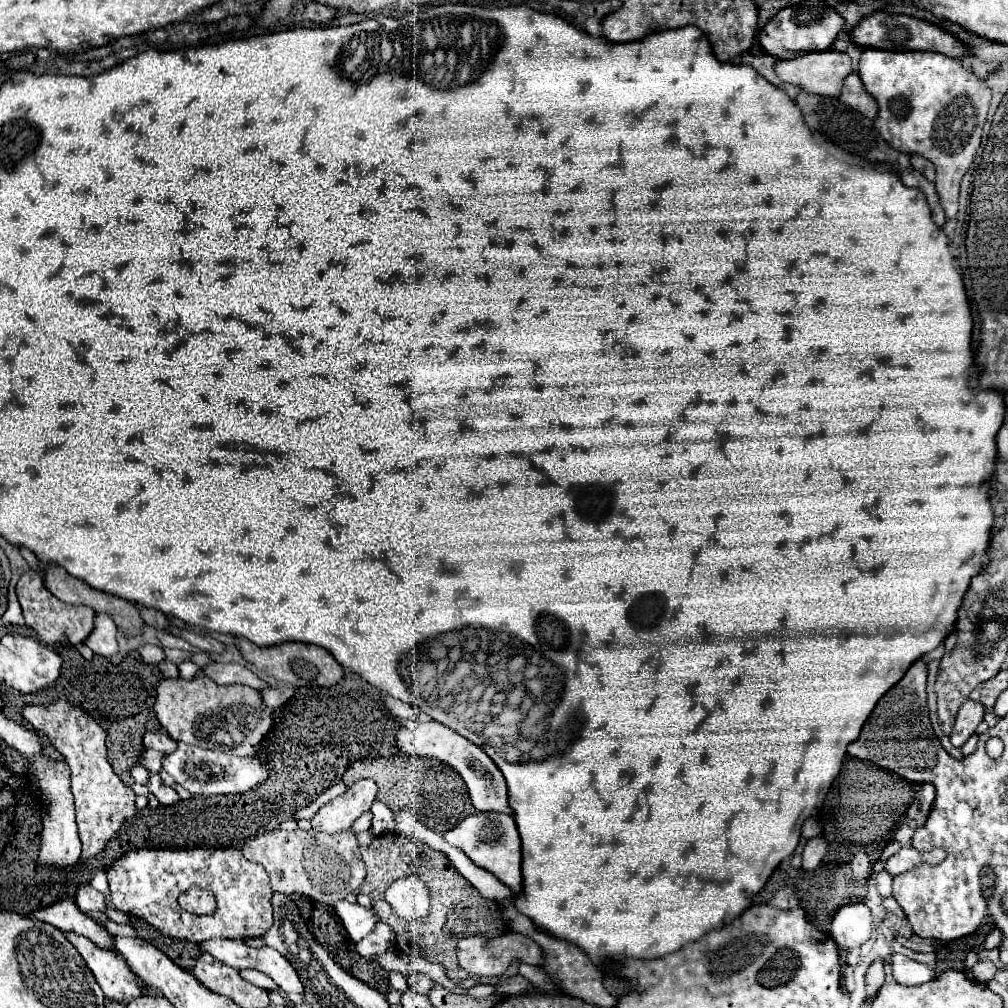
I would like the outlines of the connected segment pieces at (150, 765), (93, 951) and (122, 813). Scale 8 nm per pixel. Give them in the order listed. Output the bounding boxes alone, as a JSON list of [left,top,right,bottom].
[[139,749,165,773],[66,934,142,1004],[22,700,136,862]]

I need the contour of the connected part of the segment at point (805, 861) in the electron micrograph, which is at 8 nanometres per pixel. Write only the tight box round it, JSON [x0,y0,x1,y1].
[802,836,828,870]

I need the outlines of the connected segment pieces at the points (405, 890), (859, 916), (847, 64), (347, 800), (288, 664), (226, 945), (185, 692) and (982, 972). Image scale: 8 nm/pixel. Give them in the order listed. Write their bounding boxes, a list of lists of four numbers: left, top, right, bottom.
[[384,876,432,920],[830,904,872,948],[774,50,852,96],[312,780,376,834],[236,636,344,688],[198,938,304,994],[154,674,272,756],[972,960,996,984]]

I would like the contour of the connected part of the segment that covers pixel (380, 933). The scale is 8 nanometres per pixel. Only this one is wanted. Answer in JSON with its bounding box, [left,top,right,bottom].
[356,922,396,958]

